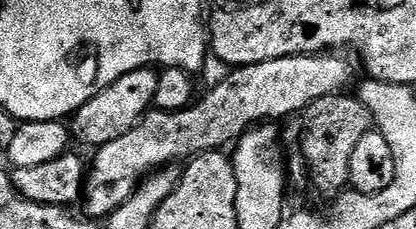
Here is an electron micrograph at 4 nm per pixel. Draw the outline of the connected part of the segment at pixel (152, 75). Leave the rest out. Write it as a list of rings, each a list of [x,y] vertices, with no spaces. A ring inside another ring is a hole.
[[[138,67],[133,73],[125,73],[125,77],[113,81],[113,85],[101,89],[101,93],[75,110],[69,123],[70,134],[88,143],[91,149],[98,149],[129,133],[129,129],[133,129],[133,125],[137,125],[137,121],[152,110],[158,80],[159,71],[149,67]]]

